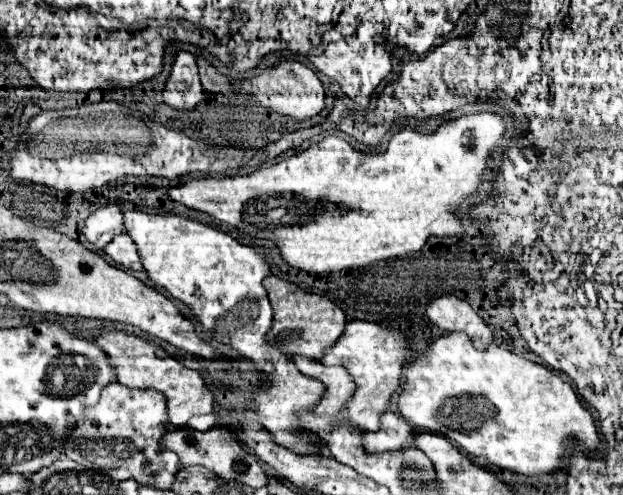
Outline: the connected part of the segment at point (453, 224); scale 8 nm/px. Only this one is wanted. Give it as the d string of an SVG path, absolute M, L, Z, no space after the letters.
M476 113L448 121L434 133L422 131L422 127L406 127L392 135L386 153L362 153L344 139L328 135L310 149L286 157L272 167L226 179L194 179L170 187L166 195L194 211L210 213L246 235L254 231L252 235L256 239L274 243L280 249L280 257L294 269L308 273L358 269L390 257L416 253L424 247L428 237L458 235L462 231L458 219L460 201L468 199L480 185L492 145L504 137L504 131L502 117L494 113Z

